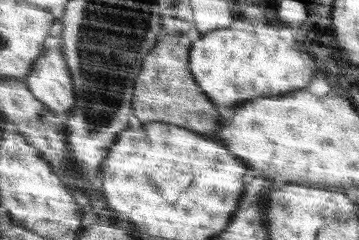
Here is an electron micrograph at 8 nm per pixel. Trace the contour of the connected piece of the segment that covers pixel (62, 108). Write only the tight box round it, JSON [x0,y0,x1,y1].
[25,46,78,115]

